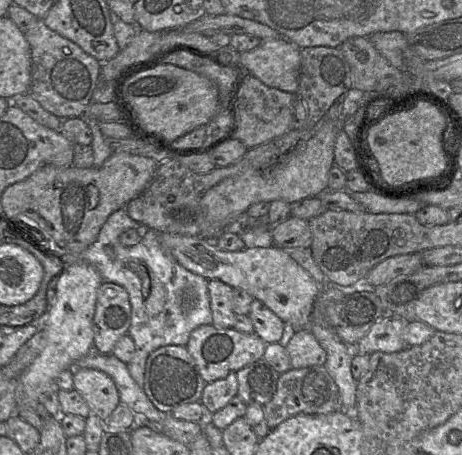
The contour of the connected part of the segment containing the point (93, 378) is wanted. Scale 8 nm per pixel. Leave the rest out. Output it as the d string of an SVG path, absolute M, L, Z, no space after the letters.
M79 368L73 373L74 390L83 398L91 413L102 421L120 404L119 394L112 379L105 373Z

